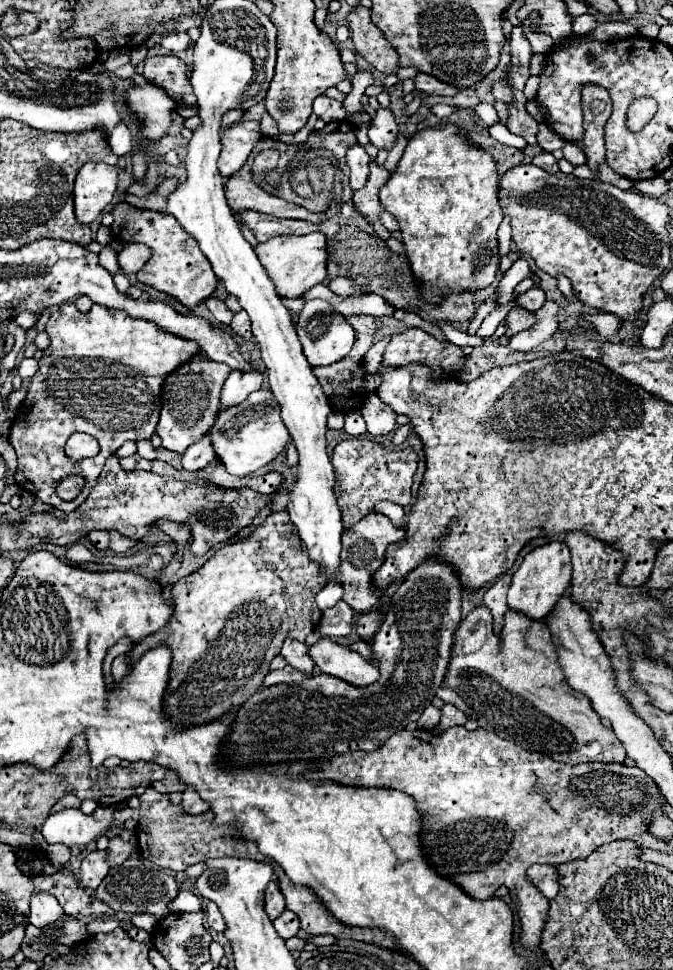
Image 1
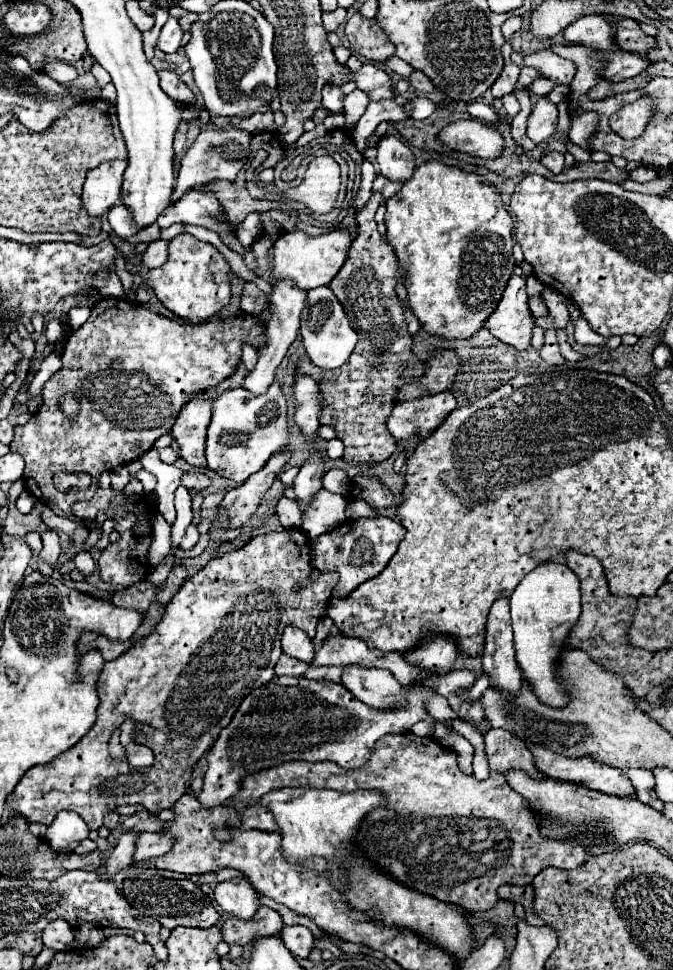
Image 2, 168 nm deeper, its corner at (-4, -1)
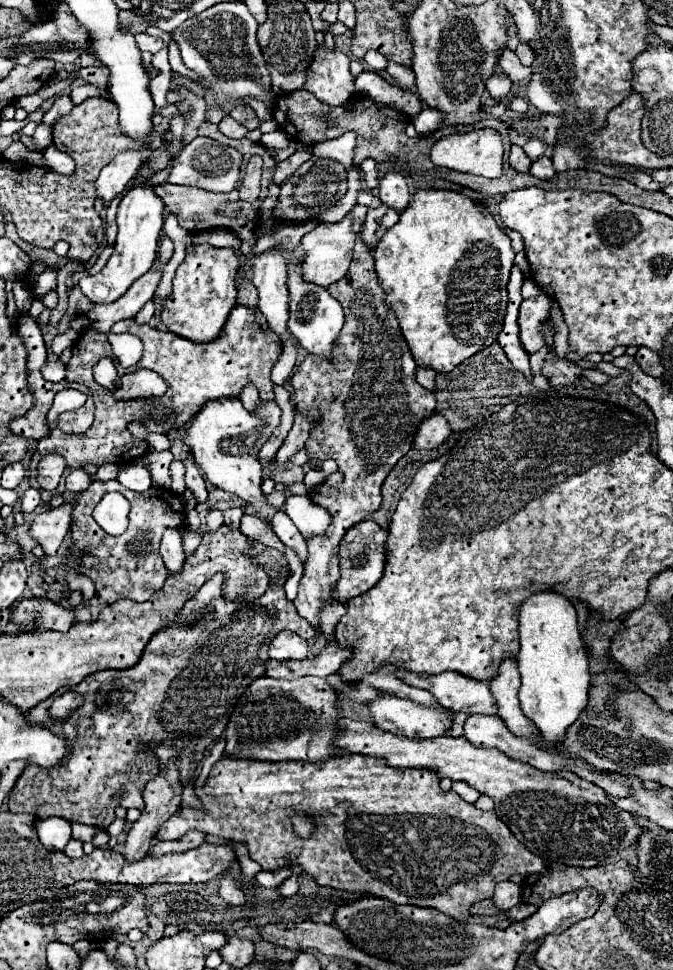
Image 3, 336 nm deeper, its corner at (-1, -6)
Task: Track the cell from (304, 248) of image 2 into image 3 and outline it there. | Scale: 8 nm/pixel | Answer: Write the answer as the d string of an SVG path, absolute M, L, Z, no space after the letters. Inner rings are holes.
M353 206L353 210L339 222L339 224L319 224L311 232L307 232L301 240L303 248L303 276L307 282L319 284L319 286L331 286L339 282L351 264L353 258L353 246L357 234L363 230L367 216L367 206Z

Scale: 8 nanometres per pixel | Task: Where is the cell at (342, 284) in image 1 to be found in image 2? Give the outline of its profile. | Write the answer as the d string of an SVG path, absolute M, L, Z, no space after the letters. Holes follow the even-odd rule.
M374 191L370 201L358 211L358 237L352 241L348 259L330 281L330 289L342 303L350 325L358 331L358 345L350 355L348 363L338 369L320 369L312 365L308 357L298 359L298 373L308 373L314 381L320 383L322 393L322 425L332 425L336 437L344 441L346 461L350 465L374 463L388 459L396 449L396 439L384 427L388 411L394 403L394 391L424 371L424 365L412 355L412 337L406 329L402 307L398 303L394 285L396 285L396 267L398 259L394 249L384 235L378 233L374 215L376 209L384 203L380 191Z

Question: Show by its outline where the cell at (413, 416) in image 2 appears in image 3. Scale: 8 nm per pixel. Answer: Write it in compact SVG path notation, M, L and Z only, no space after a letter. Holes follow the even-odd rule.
M435 412L435 414L429 416L429 420L425 420L425 424L419 428L417 440L415 440L415 448L437 450L449 436L451 436L451 426L447 424L447 420L445 420L441 414Z

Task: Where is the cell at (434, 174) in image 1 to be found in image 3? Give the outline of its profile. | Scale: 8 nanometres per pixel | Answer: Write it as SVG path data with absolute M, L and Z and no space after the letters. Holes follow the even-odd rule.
M419 190L419 192L415 192L409 208L405 208L405 212L401 212L399 222L383 234L383 238L379 240L379 244L373 252L373 258L375 258L375 272L379 278L379 284L385 290L387 308L397 316L401 334L419 366L431 368L439 374L447 374L453 368L457 368L463 360L471 358L473 354L477 354L477 352L485 350L487 346L491 346L493 342L497 342L497 336L503 328L503 318L505 318L505 308L507 308L507 280L509 280L509 270L513 266L515 252L511 248L511 240L503 234L503 230L497 226L495 218L481 204L473 202L471 198L467 198L463 194L449 192L449 190Z

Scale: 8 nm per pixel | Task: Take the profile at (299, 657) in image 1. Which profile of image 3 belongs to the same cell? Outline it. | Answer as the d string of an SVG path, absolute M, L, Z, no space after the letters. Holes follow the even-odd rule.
M289 630L279 632L269 646L269 658L273 660L305 660L307 656L309 644Z

